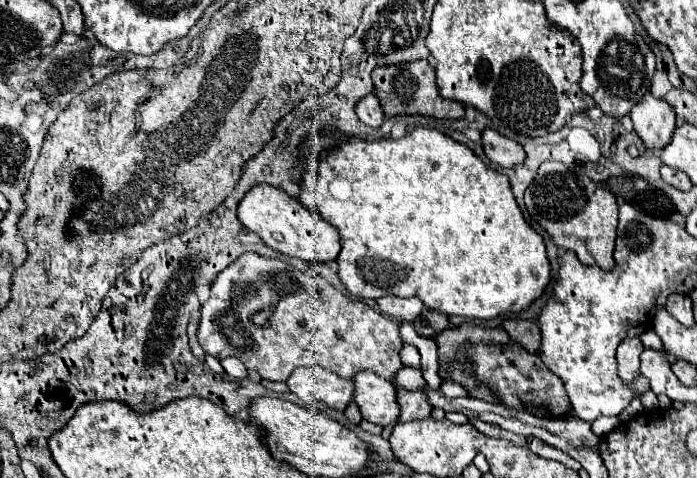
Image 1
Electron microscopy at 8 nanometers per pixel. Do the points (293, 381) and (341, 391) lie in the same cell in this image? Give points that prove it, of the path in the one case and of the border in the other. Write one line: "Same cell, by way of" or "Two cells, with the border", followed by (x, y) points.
Same cell, by way of (338, 394)

